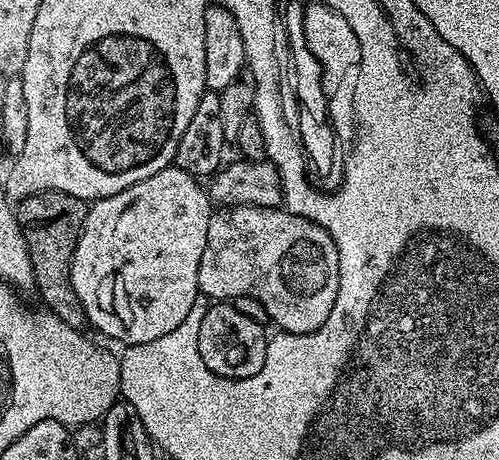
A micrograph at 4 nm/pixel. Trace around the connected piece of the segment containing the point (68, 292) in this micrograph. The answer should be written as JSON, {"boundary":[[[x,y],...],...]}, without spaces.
{"boundary":[[[37,192],[20,201],[16,210],[23,238],[27,238],[27,254],[31,254],[36,295],[41,295],[41,300],[45,303],[42,305],[64,324],[78,330],[84,329],[89,324],[89,319],[83,310],[83,302],[79,302],[71,286],[71,258],[75,254],[81,227],[89,213],[89,204],[71,194]]]}

